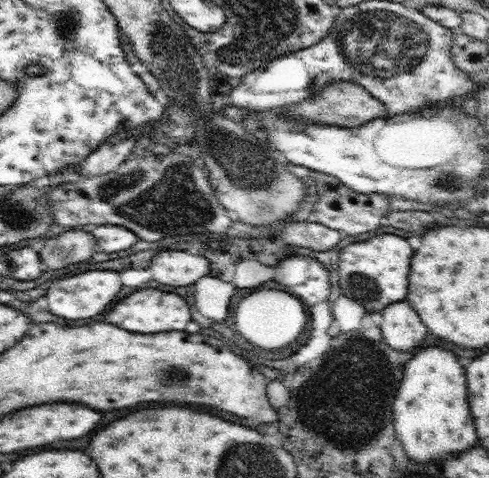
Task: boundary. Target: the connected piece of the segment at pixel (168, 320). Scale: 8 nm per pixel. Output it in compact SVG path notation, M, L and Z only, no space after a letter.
M156 288L138 290L130 296L126 296L122 302L118 302L112 312L108 314L108 322L112 322L118 328L130 330L130 332L142 332L142 334L154 334L154 332L166 332L166 330L186 330L186 324L190 322L190 308L178 294L162 292Z

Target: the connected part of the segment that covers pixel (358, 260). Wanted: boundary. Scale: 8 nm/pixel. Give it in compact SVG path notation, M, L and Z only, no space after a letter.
M380 234L366 242L354 242L340 252L340 290L352 298L363 301L368 311L380 311L404 300L408 294L408 272L414 250L396 234Z

